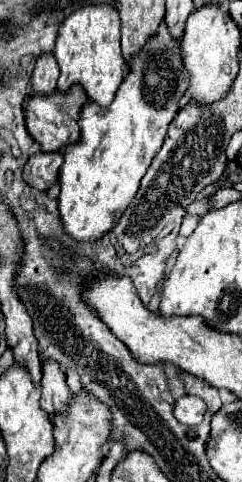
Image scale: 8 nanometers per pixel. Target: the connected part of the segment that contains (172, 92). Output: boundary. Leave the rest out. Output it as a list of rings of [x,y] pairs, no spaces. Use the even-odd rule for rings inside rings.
[[[162,23],[158,37],[146,45],[146,53],[134,61],[134,69],[116,91],[112,107],[98,109],[98,105],[90,105],[88,101],[86,109],[82,109],[78,121],[82,145],[66,149],[64,159],[62,153],[36,153],[26,161],[22,177],[34,189],[46,191],[60,181],[58,211],[64,233],[74,241],[98,241],[118,223],[134,199],[140,179],[160,151],[168,125],[178,113],[178,101],[186,93],[186,77],[182,77],[182,55],[178,49],[180,41],[174,41]]]

